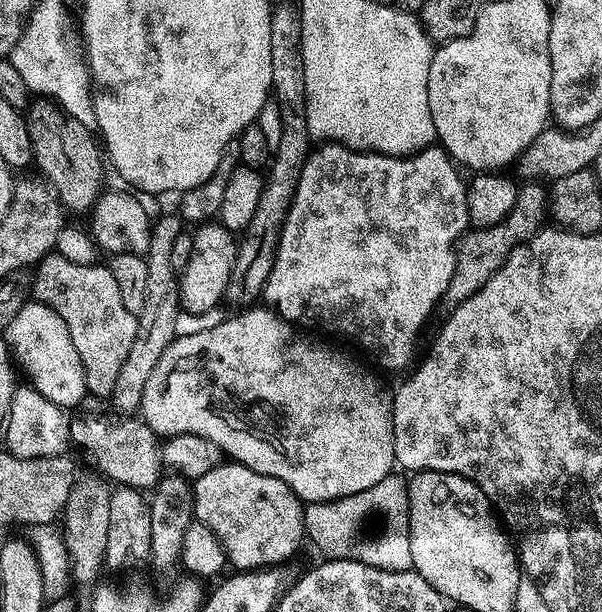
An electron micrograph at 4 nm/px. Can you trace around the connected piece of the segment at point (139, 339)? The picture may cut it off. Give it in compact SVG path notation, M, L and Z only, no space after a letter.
M174 213L167 216L160 215L152 225L149 250L145 254L148 283L144 309L136 317L138 326L132 349L129 350L128 357L121 366L116 385L109 397L109 403L119 411L119 414L125 416L136 413L142 407L145 383L153 374L153 369L157 366L162 354L176 337L175 321L181 305L179 303L179 272L173 266L172 258L174 243L183 234L181 226L183 227L182 219Z

